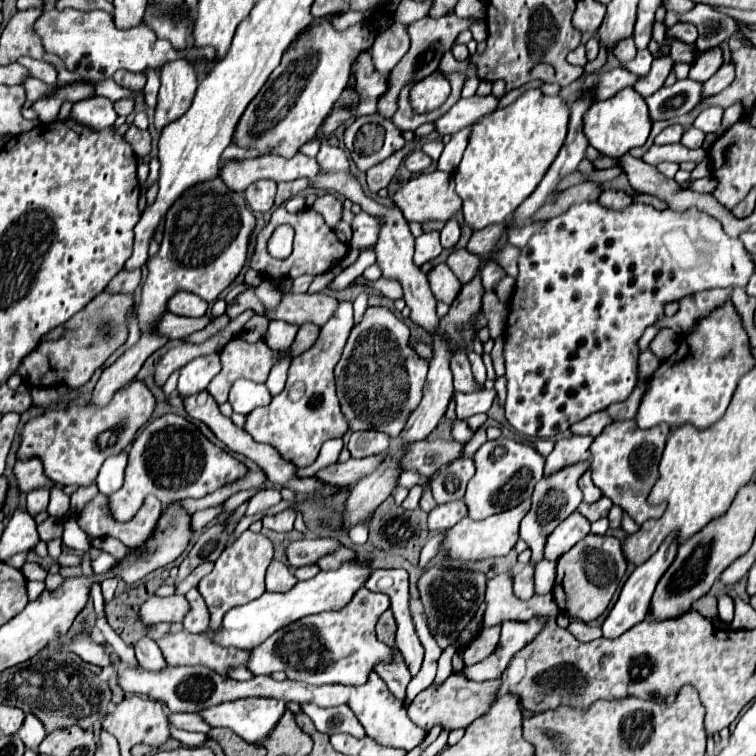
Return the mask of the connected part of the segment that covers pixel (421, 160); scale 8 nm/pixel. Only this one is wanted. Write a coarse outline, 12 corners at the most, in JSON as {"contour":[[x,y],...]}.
{"contour":[[415,149],[405,157],[411,173],[427,169],[433,163],[427,153]]}

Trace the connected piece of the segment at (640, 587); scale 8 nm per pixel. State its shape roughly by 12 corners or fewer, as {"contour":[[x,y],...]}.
{"contour":[[675,541],[625,581],[603,621],[603,637],[617,639],[645,619],[659,577],[675,559]]}

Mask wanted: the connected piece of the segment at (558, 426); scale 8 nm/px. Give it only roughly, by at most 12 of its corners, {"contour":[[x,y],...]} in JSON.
{"contour":[[597,201],[521,249],[505,417],[625,401],[663,303],[747,287],[699,211]]}

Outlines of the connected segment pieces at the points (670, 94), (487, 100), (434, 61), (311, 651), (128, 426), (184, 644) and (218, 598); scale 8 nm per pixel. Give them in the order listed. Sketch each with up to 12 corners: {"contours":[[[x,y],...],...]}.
{"contours":[[[679,79],[645,103],[651,121],[689,113],[703,97],[703,83]],[[473,95],[459,99],[435,121],[441,135],[457,133],[495,111],[499,99]],[[455,13],[407,25],[411,47],[391,69],[377,115],[389,119],[397,95],[439,67],[457,35],[485,17]],[[363,585],[251,651],[255,675],[363,685],[395,647],[375,623],[387,595]],[[135,379],[107,407],[71,405],[25,425],[37,455],[63,487],[93,485],[103,461],[149,421]],[[187,631],[161,637],[169,665],[203,665],[225,677],[247,651],[219,649]],[[249,529],[197,585],[219,629],[223,613],[265,593],[271,541]]]}

